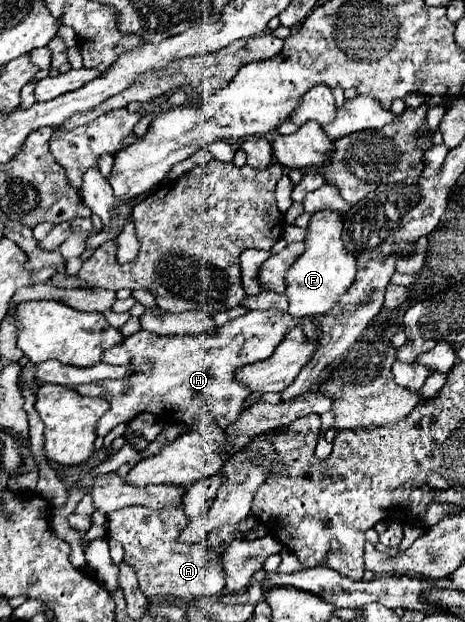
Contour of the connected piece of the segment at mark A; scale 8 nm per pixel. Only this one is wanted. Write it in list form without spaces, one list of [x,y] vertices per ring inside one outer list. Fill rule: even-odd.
[[[183,505],[181,507],[171,507],[169,511],[149,511],[147,507],[127,507],[127,509],[119,509],[113,511],[113,515],[109,515],[109,529],[107,535],[115,541],[119,541],[125,549],[125,561],[135,569],[137,579],[139,579],[139,587],[143,591],[145,597],[175,597],[175,599],[183,599],[187,603],[199,599],[199,597],[219,597],[225,589],[225,581],[221,575],[221,563],[217,563],[217,547],[223,543],[229,543],[233,539],[233,533],[237,531],[237,527],[221,527],[217,531],[213,531],[209,535],[209,541],[203,545],[185,545],[185,543],[177,543],[177,535],[187,527],[187,519],[185,519],[185,511]]]

